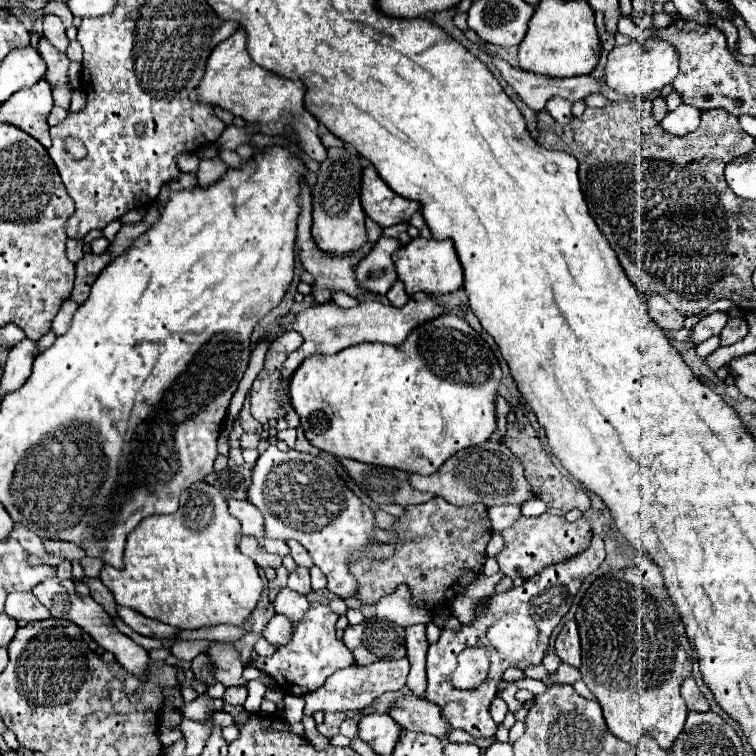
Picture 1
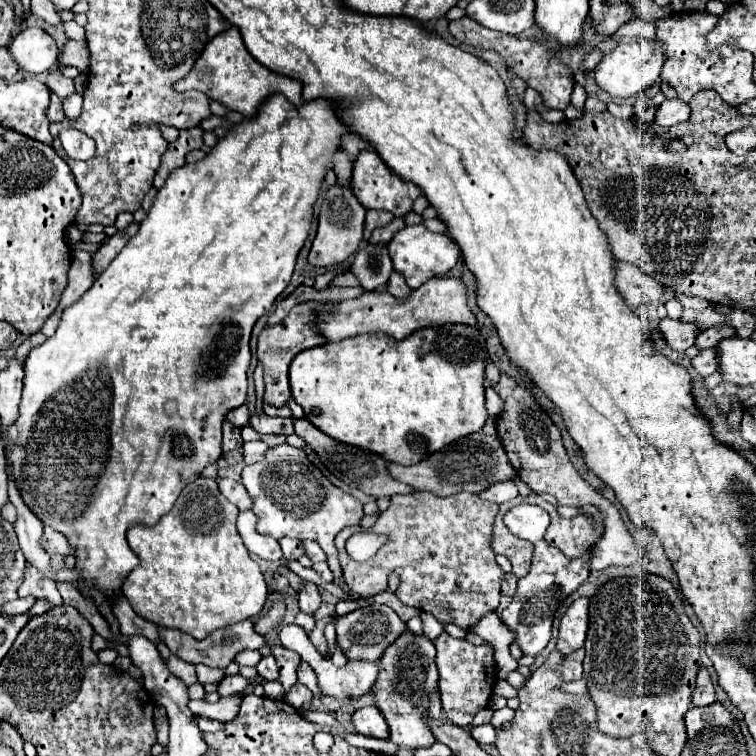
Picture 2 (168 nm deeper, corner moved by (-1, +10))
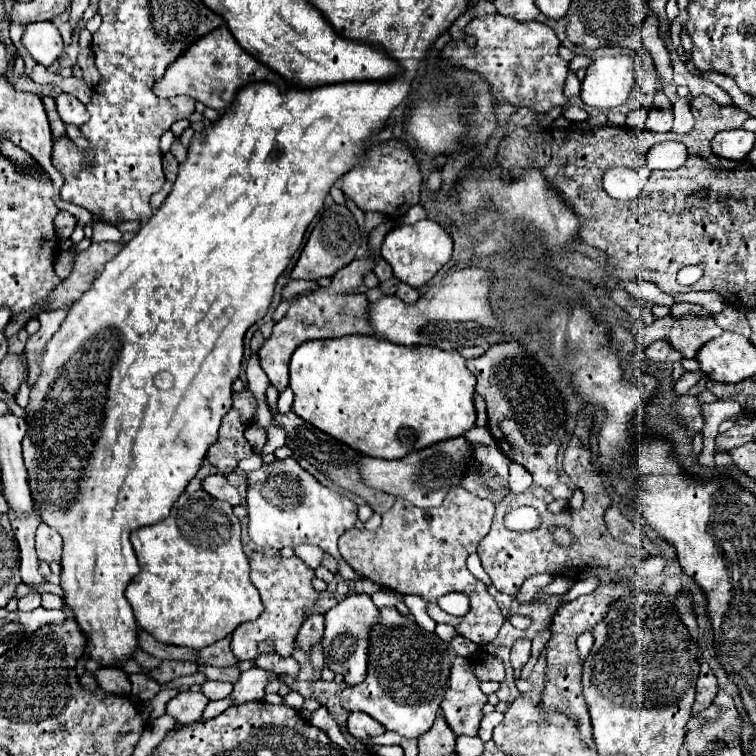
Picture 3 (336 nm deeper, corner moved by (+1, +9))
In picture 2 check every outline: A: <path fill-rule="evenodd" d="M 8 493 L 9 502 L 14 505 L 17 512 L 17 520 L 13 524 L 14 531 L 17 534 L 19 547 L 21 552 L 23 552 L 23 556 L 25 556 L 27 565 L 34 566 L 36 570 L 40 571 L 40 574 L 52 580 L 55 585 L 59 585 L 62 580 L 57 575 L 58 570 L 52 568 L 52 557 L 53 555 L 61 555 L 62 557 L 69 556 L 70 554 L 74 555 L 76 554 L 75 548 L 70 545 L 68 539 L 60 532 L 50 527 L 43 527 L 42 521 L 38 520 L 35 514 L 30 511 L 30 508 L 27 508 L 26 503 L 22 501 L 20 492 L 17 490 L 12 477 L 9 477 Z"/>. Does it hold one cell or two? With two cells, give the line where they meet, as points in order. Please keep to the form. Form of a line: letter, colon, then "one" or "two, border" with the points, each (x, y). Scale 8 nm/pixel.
A: two, border (43, 527), (39, 542), (52, 555)

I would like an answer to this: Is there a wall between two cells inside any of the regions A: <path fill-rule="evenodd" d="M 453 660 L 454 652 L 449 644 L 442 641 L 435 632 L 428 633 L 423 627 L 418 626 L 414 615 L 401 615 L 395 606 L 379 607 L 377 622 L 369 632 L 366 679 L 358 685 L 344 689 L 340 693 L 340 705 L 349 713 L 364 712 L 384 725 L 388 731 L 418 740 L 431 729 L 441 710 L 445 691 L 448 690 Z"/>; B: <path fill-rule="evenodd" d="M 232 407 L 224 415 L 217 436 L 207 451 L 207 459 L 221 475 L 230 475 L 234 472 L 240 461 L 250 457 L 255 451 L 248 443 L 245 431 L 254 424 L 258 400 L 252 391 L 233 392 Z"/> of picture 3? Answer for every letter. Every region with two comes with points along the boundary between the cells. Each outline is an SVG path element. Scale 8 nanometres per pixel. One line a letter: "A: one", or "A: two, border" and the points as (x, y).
A: one
B: one

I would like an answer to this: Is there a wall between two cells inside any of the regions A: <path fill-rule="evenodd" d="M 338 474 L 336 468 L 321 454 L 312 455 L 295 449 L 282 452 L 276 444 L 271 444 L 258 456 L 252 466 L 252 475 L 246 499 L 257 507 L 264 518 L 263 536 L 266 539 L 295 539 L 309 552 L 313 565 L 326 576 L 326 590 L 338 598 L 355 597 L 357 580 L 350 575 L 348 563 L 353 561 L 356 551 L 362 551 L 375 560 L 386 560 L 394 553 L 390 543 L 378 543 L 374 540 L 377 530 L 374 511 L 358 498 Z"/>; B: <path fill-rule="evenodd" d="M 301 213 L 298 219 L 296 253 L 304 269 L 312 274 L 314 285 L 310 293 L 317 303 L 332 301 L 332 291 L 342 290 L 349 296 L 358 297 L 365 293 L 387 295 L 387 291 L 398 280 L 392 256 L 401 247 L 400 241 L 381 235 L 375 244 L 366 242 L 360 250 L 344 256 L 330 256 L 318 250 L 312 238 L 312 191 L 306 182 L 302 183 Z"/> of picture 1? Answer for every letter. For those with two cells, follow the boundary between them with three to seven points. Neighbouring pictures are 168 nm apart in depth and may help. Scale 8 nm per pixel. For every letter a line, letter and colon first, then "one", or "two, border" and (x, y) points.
A: one
B: two, border (374, 245), (353, 269), (356, 283), (366, 292)

